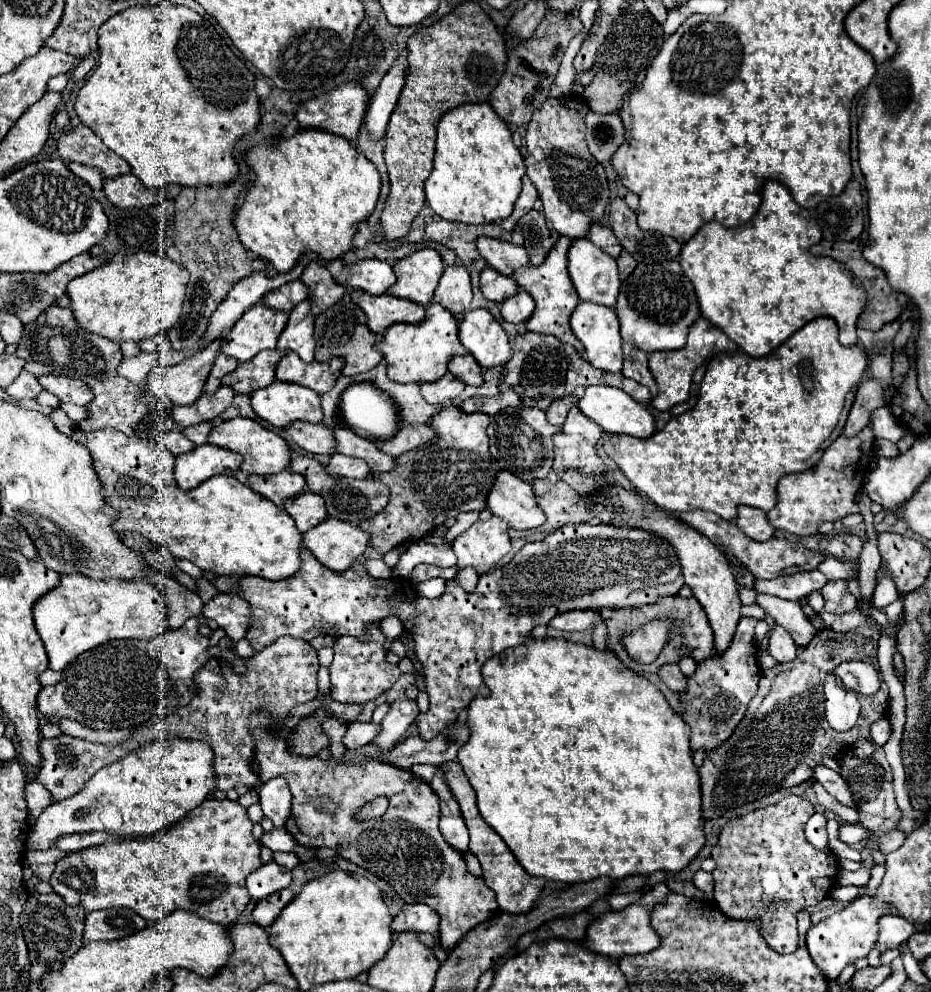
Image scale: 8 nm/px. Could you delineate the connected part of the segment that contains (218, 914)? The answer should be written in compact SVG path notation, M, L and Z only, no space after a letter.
M207 798L197 812L189 812L183 820L173 824L171 830L147 838L127 838L123 842L109 842L91 846L87 850L69 852L55 864L55 872L49 880L53 890L63 896L69 906L83 906L85 912L103 910L103 908L131 908L147 922L159 922L175 910L195 912L197 916L211 920L215 924L233 924L247 902L251 900L245 888L245 878L249 872L261 866L259 848L261 844L251 834L253 822L247 816L247 810L239 802Z

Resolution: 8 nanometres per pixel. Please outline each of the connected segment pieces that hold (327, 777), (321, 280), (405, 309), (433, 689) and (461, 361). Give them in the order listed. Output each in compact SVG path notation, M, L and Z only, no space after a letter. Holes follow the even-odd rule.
M269 730L257 732L257 748L255 758L259 762L259 779L262 783L281 776L287 780L291 794L293 794L293 808L289 822L285 824L287 832L293 834L293 838L305 846L305 848L333 848L339 856L355 862L361 868L367 868L377 878L389 882L395 892L409 904L425 902L441 916L441 928L439 928L439 944L445 952L451 952L459 940L469 932L473 926L489 920L499 910L495 892L483 882L481 876L473 876L467 870L465 858L459 850L451 848L449 842L439 832L439 796L433 792L433 788L423 782L419 776L411 774L411 770L401 770L391 764L365 758L361 764L347 764L347 762L335 762L335 760L321 760L317 756L293 756L289 752L285 738L271 736ZM377 796L389 796L389 812L383 818L371 818L371 820L357 820L355 814L359 808L363 808L367 802L371 802Z
M309 262L307 268L301 274L301 282L309 286L311 290L311 306L313 306L313 314L321 314L325 308L333 306L337 300L341 300L341 296L345 294L345 286L337 284L329 270L323 264L317 262Z
M355 290L351 298L363 308L363 312L367 314L367 326L375 334L383 334L391 324L397 322L419 324L425 318L425 306L405 298L395 298L389 294L373 296L365 290Z
M567 524L567 526L559 528L559 530L555 530L553 534L545 536L545 538L539 540L539 542L525 544L525 546L515 554L515 558L513 558L509 564L505 564L503 568L497 568L497 570L493 570L493 572L489 572L489 574L483 574L483 576L479 578L479 582L477 582L477 588L475 588L471 594L463 592L463 588L459 588L453 580L449 580L449 582L447 582L447 588L445 588L445 592L443 592L443 596L439 596L439 598L435 598L435 600L429 600L429 598L419 596L419 594L411 588L411 584L409 584L407 580L393 582L393 580L377 580L377 578L371 578L371 576L365 572L365 568L361 566L361 562L355 562L355 564L353 564L349 570L345 570L345 572L331 572L331 570L325 568L321 562L317 562L317 558L315 558L307 548L301 548L301 568L299 568L299 572L295 572L293 576L289 576L289 578L285 578L285 580L277 580L277 582L271 582L271 580L265 580L265 578L257 578L257 576L239 576L239 592L237 592L237 594L239 594L239 596L249 604L249 608L251 608L251 624L249 624L249 630L247 630L247 638L249 638L249 642L253 644L255 652L259 652L261 646L273 644L273 640L277 640L279 636L293 636L293 638L301 638L301 640L307 640L307 642L309 642L311 638L315 638L317 634L331 634L331 636L335 636L335 638L349 634L349 636L357 636L357 638L359 638L359 636L363 634L363 626L365 626L367 622L381 622L383 618L395 616L395 614L397 614L397 616L403 620L405 628L411 632L413 640L415 640L415 654L417 654L419 662L423 664L425 692L429 694L429 702L431 702L429 710L427 710L427 712L421 712L421 714L415 718L415 724L417 724L419 736L421 736L423 740L433 740L441 730L445 730L447 726L453 724L453 720L457 720L457 716L461 714L461 710L465 710L465 708L469 706L469 702L471 702L475 696L487 696L489 690L483 686L483 680L481 680L481 666L487 662L487 658L491 658L491 656L495 656L495 654L501 654L501 652L507 650L507 648L515 648L515 646L523 644L523 642L531 636L529 632L533 630L533 626L535 626L539 620L541 620L541 624L549 624L549 620L551 620L555 614L559 614L559 612L569 612L569 610L627 608L627 606L651 604L651 602L657 602L657 598L661 598L661 596L677 594L681 586L683 586L683 576L681 576L681 568L679 568L679 564L677 564L677 554L673 552L673 548L669 548L669 544L663 544L663 540L657 540L657 536L651 536L651 534L643 532L643 530L631 530L631 528L621 530L621 528L613 528L613 526L605 526L605 524L597 524L597 526L595 526L595 524Z
M471 354L467 356L453 356L449 360L449 372L463 380L465 384L471 384L471 386L481 386L483 384L483 378L481 378L481 366L473 360Z

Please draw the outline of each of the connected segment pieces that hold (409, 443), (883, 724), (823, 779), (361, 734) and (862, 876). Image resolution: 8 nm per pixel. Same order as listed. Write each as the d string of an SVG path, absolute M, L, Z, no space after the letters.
M403 424L399 426L399 430L387 438L387 440L377 440L377 448L393 458L401 456L403 452L407 450L413 450L417 446L423 446L425 442L433 440L435 438L435 432L427 426L427 424Z
M881 718L881 720L871 724L871 740L875 744L883 746L889 740L889 736L891 736L891 724L885 718Z
M817 764L817 766L813 768L813 778L815 778L819 784L823 784L823 788L825 788L837 802L841 802L843 806L853 806L851 792L849 792L845 780L843 780L837 772L829 770L829 768L823 766L823 764Z
M351 722L347 728L347 734L343 738L343 744L349 750L357 750L365 744L369 744L373 740L373 736L377 736L377 728L379 724L363 724L363 722Z
M859 868L857 872L847 872L847 870L841 872L841 886L849 886L849 884L867 886L867 882L869 882L869 870L865 868Z

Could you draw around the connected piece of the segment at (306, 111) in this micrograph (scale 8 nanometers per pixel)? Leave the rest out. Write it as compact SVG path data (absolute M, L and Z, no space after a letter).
M347 82L341 84L337 88L333 88L331 92L325 92L313 100L307 100L305 104L299 106L295 118L299 120L301 128L319 128L319 130L329 130L333 134L339 134L347 140L355 140L359 136L359 128L363 124L363 116L367 112L369 106L369 92L365 90L363 84L359 82Z

